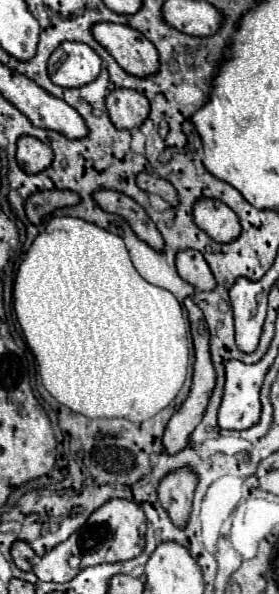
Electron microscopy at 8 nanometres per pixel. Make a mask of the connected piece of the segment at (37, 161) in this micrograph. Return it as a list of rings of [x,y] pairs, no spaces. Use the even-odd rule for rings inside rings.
[[[21,137],[17,141],[17,163],[27,173],[39,173],[53,161],[53,151],[49,145],[39,141],[37,137]]]

